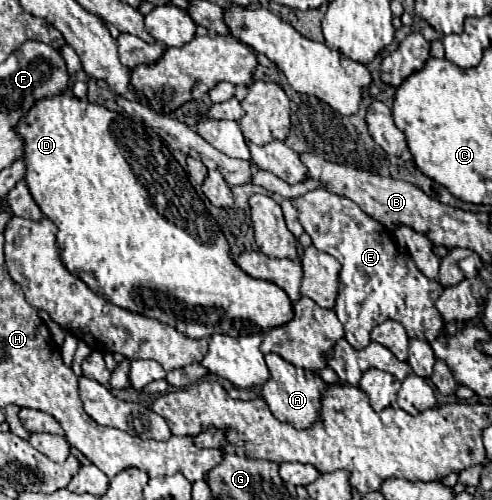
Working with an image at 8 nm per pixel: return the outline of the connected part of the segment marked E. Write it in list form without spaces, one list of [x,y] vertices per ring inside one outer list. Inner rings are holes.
[[[323,188],[307,192],[293,202],[299,210],[299,222],[311,236],[313,246],[341,262],[335,314],[345,328],[345,340],[353,348],[365,348],[371,330],[385,320],[401,322],[411,338],[433,342],[439,336],[443,318],[435,310],[435,300],[443,288],[439,282],[425,278],[419,270],[411,270],[405,256],[403,260],[399,258],[397,246],[383,224],[363,214],[349,198],[339,198]]]

